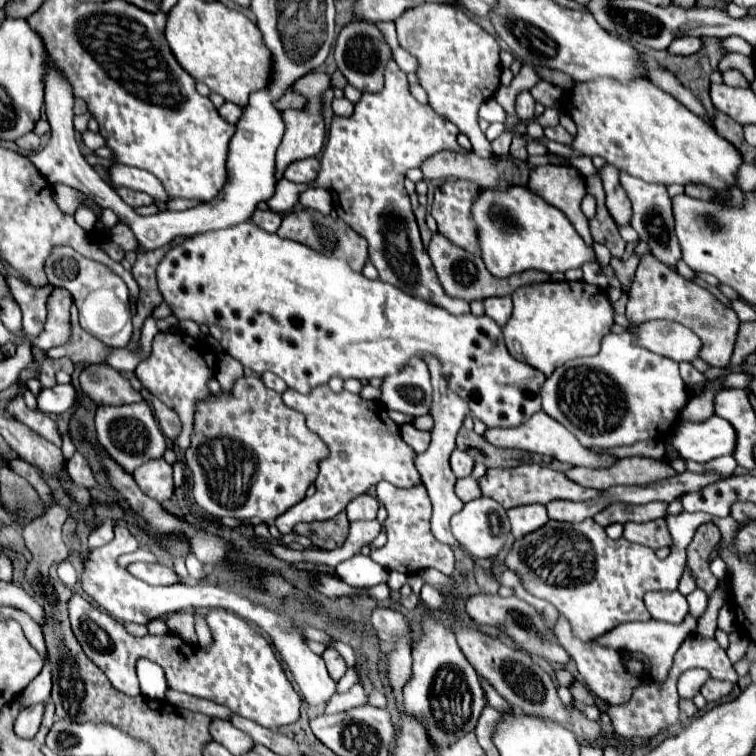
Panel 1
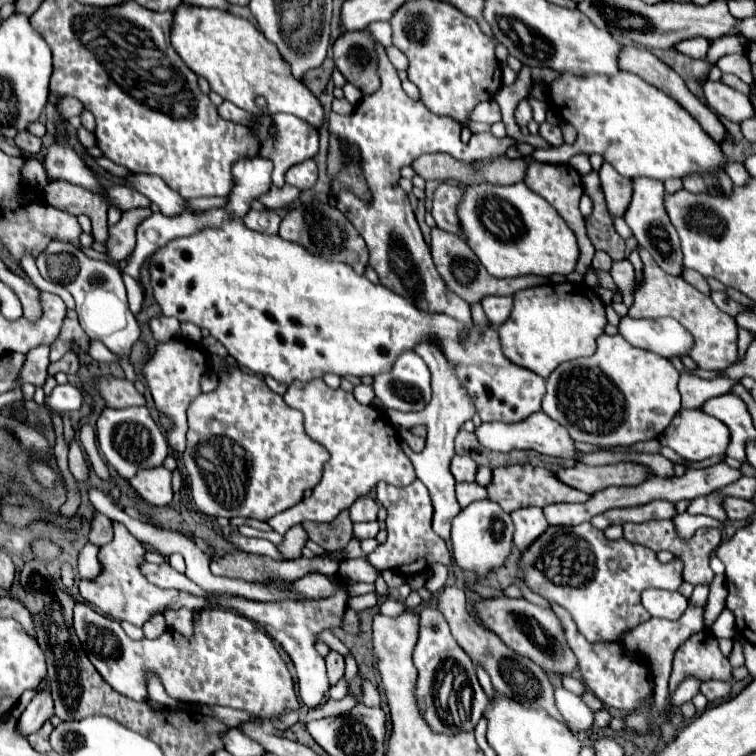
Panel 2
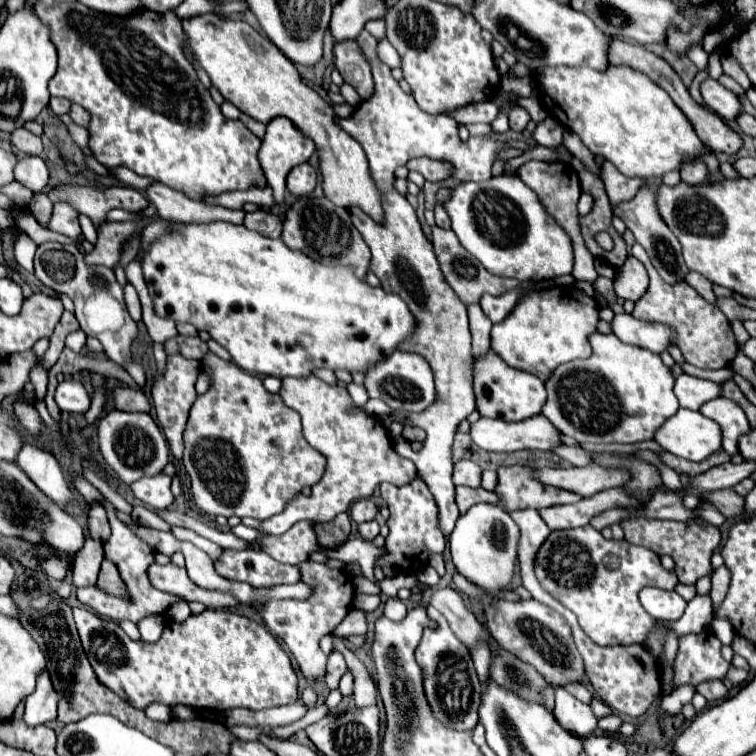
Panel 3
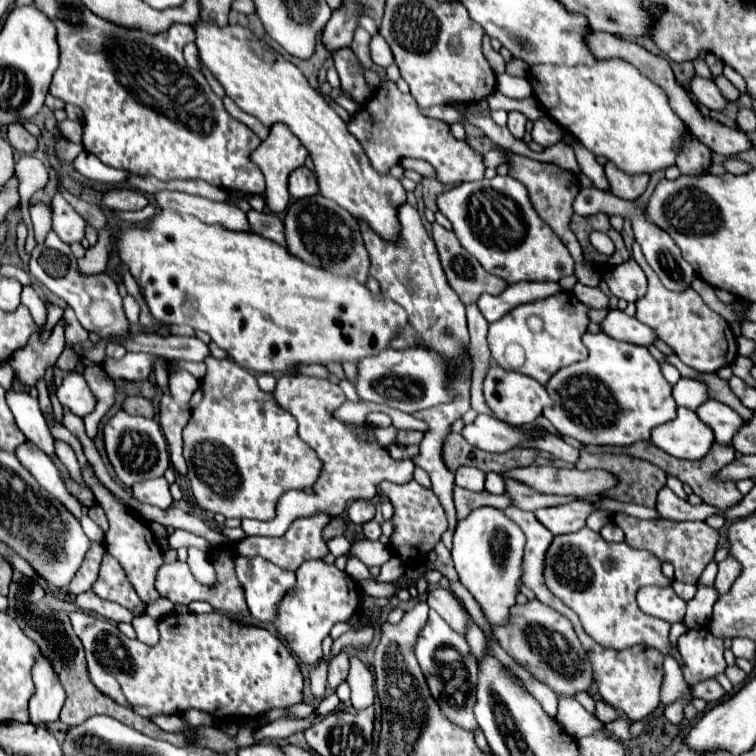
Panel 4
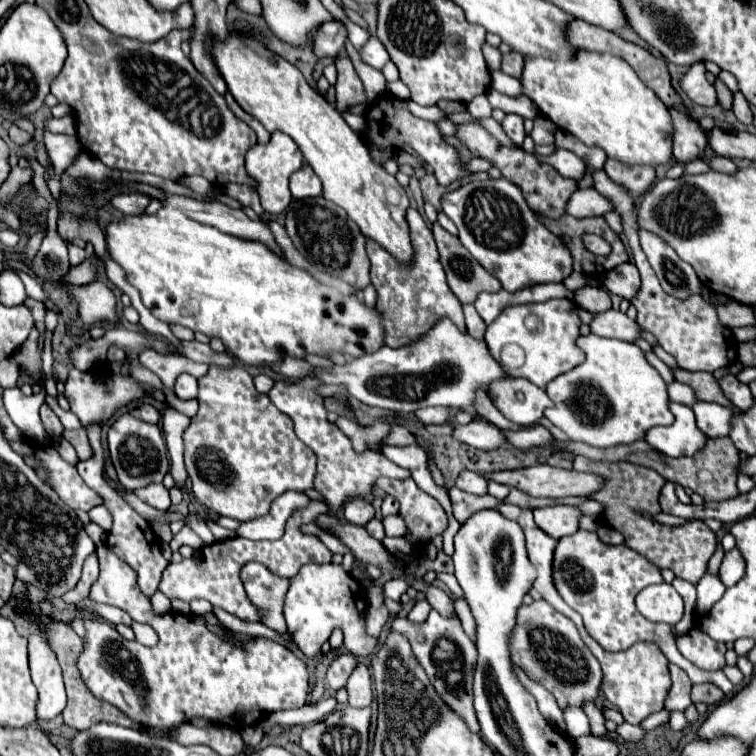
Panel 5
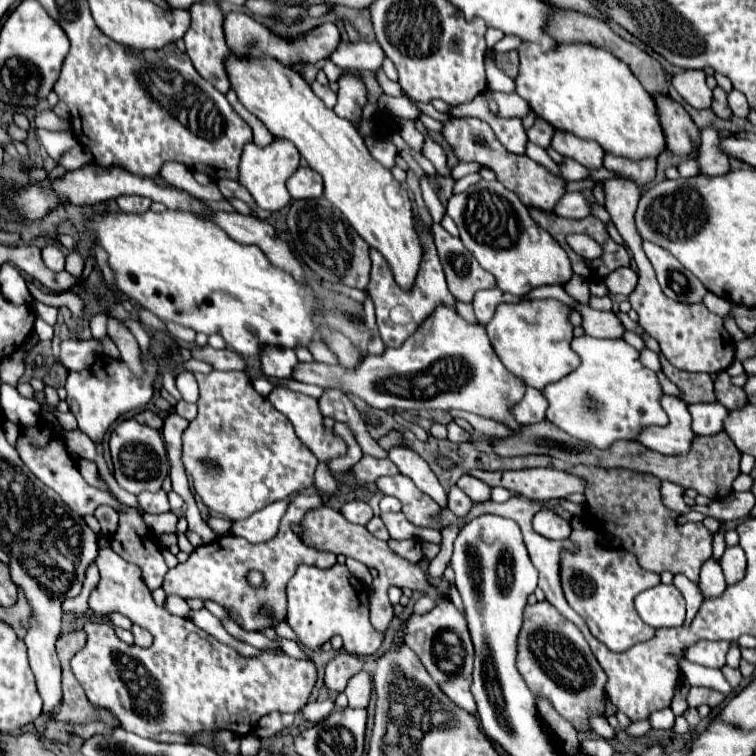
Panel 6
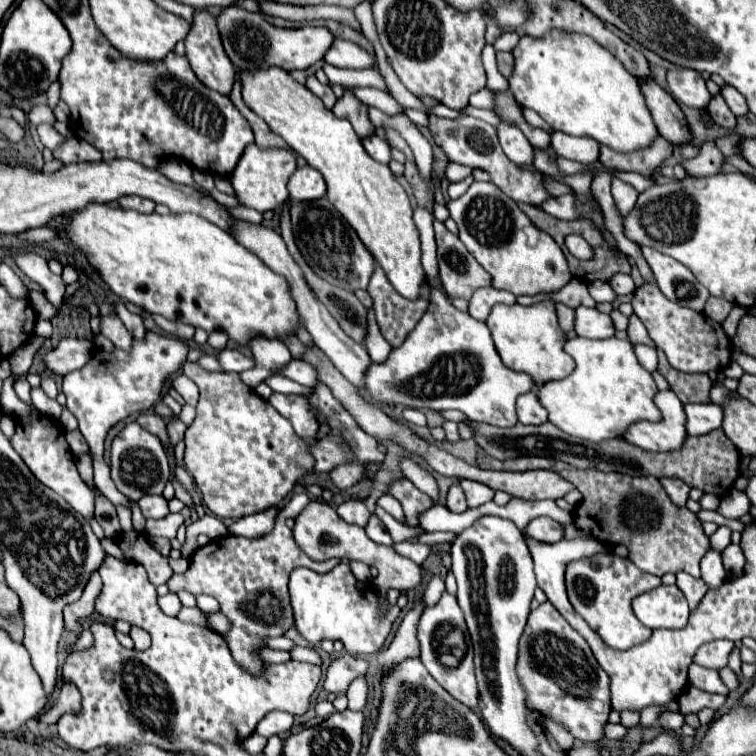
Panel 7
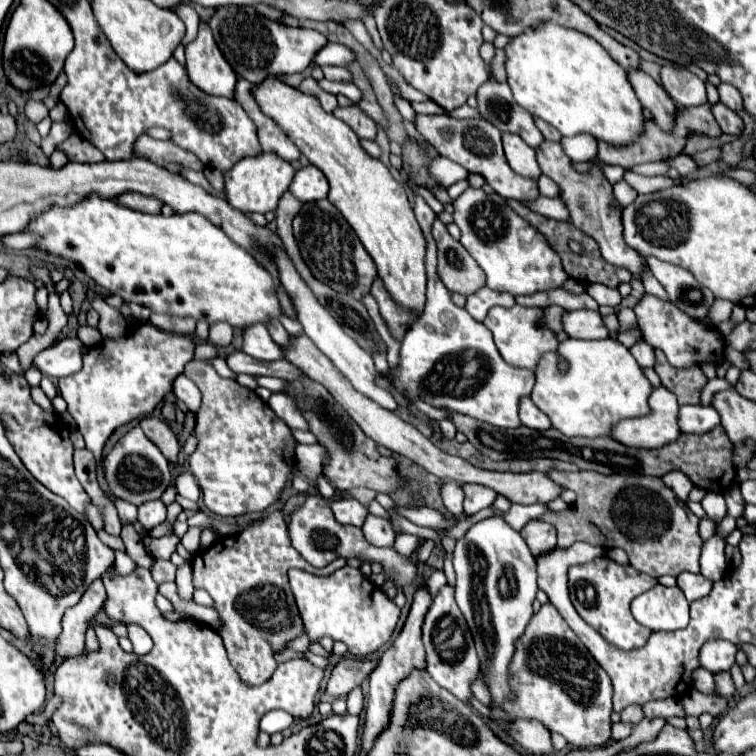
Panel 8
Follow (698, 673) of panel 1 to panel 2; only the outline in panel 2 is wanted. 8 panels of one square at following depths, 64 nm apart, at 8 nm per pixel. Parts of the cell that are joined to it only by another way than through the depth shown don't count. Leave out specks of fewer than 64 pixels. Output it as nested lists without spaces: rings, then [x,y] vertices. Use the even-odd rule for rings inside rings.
[[[688,676],[684,682],[680,682],[680,686],[676,688],[676,692],[672,694],[670,702],[674,706],[680,706],[684,702],[690,702],[696,694],[700,692],[700,680],[696,676]]]

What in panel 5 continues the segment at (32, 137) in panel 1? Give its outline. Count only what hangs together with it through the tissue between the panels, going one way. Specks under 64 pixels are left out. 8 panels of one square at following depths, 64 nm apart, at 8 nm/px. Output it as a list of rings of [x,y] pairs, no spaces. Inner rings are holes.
[[[12,124],[12,126],[10,126],[10,140],[12,140],[14,144],[18,144],[18,146],[26,146],[26,144],[32,140],[32,136],[30,136],[28,132],[20,130],[16,124]]]

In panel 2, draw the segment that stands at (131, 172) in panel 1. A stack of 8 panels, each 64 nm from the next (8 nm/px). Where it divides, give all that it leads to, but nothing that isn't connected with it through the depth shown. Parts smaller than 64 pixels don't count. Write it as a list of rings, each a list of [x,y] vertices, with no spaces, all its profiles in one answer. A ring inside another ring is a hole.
[[[130,174],[126,178],[126,182],[136,188],[138,192],[142,192],[144,196],[148,196],[158,208],[162,214],[166,216],[174,216],[174,214],[180,214],[184,210],[188,210],[184,206],[184,198],[176,192],[172,192],[164,180],[156,178],[156,176],[150,176],[150,174]]]

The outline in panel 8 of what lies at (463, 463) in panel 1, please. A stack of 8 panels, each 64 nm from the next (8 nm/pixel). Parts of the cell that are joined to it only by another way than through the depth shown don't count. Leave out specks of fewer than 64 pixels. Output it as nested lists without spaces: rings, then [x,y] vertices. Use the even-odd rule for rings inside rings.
[[[464,484],[462,490],[466,494],[466,500],[464,500],[466,514],[476,514],[478,510],[492,506],[492,502],[496,498],[496,492],[492,492],[490,488],[478,486],[478,484]]]

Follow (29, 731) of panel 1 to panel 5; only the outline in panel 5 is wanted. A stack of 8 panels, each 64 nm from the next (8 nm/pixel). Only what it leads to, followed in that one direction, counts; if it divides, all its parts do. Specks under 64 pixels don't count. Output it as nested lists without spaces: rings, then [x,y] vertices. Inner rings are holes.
[[[40,636],[28,638],[28,654],[30,654],[30,672],[32,682],[38,688],[38,702],[36,702],[36,718],[38,720],[52,720],[56,718],[66,706],[66,690],[62,682],[60,666],[56,664],[56,656]]]

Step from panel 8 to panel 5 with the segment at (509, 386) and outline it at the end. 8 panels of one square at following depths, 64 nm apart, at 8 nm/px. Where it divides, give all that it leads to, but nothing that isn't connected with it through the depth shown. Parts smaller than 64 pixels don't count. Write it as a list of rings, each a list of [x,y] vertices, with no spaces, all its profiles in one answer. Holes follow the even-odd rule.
[[[442,318],[420,342],[396,350],[384,346],[374,354],[350,360],[346,366],[316,368],[314,376],[324,384],[344,384],[356,400],[368,406],[390,412],[414,412],[428,406],[458,406],[468,410],[472,408],[474,390],[486,390],[492,380],[506,376],[506,372],[490,356],[484,342],[474,340],[470,334],[460,334],[448,318]]]

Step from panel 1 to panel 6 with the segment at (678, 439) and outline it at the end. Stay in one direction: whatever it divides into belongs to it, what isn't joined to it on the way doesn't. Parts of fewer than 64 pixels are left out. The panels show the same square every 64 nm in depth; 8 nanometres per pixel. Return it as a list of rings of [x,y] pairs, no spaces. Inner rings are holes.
[[[664,396],[662,406],[670,418],[670,424],[644,428],[644,432],[640,432],[638,436],[638,442],[660,454],[670,454],[670,456],[688,454],[696,438],[692,430],[692,416],[688,412],[688,404],[680,398]]]

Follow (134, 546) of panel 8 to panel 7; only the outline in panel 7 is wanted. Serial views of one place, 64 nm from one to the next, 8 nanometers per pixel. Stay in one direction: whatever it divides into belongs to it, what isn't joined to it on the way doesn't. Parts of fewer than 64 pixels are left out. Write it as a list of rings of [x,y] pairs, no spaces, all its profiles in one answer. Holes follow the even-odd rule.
[[[116,506],[117,515],[120,521],[122,532],[130,532],[133,529],[132,512],[123,506]]]

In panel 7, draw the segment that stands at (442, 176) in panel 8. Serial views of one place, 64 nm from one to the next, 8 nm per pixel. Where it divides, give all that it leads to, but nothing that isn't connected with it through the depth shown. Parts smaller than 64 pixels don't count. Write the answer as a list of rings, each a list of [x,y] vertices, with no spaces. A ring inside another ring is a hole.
[[[452,162],[452,164],[446,168],[446,172],[444,172],[444,176],[446,176],[450,182],[458,182],[458,180],[470,176],[470,174],[472,174],[472,168],[470,168],[470,166],[460,166],[460,164],[454,164],[454,162]]]

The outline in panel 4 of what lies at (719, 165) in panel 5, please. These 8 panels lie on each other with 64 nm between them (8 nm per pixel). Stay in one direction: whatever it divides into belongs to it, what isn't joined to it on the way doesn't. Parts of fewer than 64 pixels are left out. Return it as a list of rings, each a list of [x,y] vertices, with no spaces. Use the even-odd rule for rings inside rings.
[[[730,158],[724,166],[726,166],[726,170],[732,172],[732,174],[746,174],[746,172],[752,170],[752,164],[748,164],[748,162],[744,162],[744,160],[738,160],[738,158]]]

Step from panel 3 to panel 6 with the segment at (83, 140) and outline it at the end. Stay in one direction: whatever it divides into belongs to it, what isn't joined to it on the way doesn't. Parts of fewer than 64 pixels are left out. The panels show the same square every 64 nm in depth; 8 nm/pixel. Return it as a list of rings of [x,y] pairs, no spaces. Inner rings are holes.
[[[52,110],[38,114],[36,116],[36,126],[38,128],[46,128],[46,130],[64,130],[64,132],[70,132],[70,120],[58,118]]]

